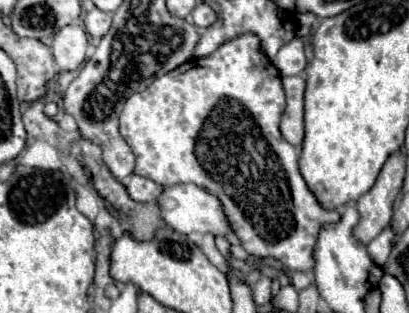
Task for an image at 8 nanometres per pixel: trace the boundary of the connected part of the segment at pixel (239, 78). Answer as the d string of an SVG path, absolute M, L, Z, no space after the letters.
M243 34L231 42L227 42L225 46L217 48L213 54L205 56L205 58L195 58L195 60L189 60L185 64L181 64L179 68L159 76L153 84L149 84L143 92L139 94L133 94L127 98L125 102L125 108L119 116L119 132L121 136L125 138L125 142L131 146L133 154L135 154L135 174L143 176L143 178L149 178L161 186L175 186L175 184L185 184L185 182L191 182L191 184L197 184L199 188L205 188L207 192L215 194L223 208L225 208L225 214L229 216L233 228L235 228L235 234L239 236L243 248L251 254L251 256L259 256L259 258L275 258L275 260L281 260L287 268L291 270L301 270L301 272L311 272L313 270L313 246L315 246L315 238L317 238L317 232L321 228L321 224L329 224L329 222L337 222L339 220L339 212L337 210L327 210L321 206L321 202L315 198L315 194L309 190L307 182L303 180L301 172L299 172L299 150L293 148L283 136L281 136L281 130L279 130L279 124L281 124L281 116L285 112L285 94L283 94L283 86L281 86L281 76L277 72L277 68L267 60L267 56L259 50L259 40L257 36L253 34Z

